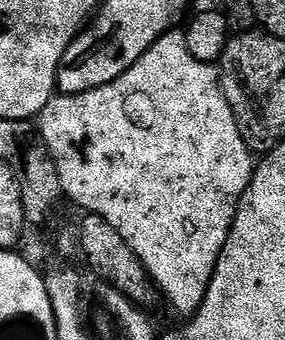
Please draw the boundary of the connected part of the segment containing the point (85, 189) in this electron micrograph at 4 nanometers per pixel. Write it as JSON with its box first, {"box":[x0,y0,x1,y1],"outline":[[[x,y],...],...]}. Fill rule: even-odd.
{"box":[39,28,255,316],"outline":[[[174,28],[146,52],[123,76],[111,80],[111,84],[103,84],[94,90],[84,91],[81,94],[58,93],[43,108],[39,116],[39,129],[41,138],[47,144],[51,156],[55,160],[55,168],[59,172],[61,181],[61,193],[66,199],[69,198],[77,206],[82,206],[82,211],[90,214],[98,214],[119,236],[128,239],[131,252],[139,256],[139,260],[145,266],[157,287],[160,297],[165,298],[184,316],[192,316],[203,304],[203,296],[207,296],[207,288],[211,284],[211,276],[215,272],[215,264],[219,260],[219,252],[223,252],[223,244],[226,243],[230,228],[234,224],[234,216],[237,211],[239,200],[243,192],[250,186],[255,169],[255,160],[252,151],[243,140],[239,132],[239,124],[231,112],[231,104],[227,104],[225,94],[221,90],[219,70],[216,65],[200,62],[187,52],[184,33]]]}

